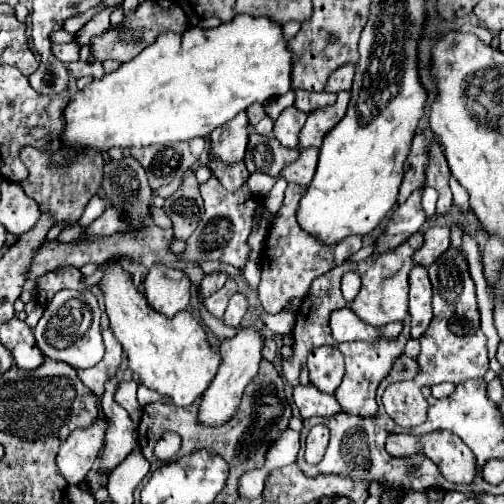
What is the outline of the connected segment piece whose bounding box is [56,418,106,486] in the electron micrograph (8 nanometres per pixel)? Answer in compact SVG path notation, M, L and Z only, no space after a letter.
M106 418L96 420L90 428L72 432L68 436L58 454L56 454L56 466L58 474L66 480L68 486L80 484L88 470L92 468L92 462L96 460L102 442L104 442L104 432L106 432Z

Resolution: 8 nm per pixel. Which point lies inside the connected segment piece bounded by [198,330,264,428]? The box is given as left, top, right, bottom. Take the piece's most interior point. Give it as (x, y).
(241, 354)

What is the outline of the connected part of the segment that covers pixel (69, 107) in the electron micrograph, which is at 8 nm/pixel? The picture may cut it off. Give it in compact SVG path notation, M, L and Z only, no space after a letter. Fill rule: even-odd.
M236 16L232 22L220 24L218 28L210 30L194 26L188 28L184 34L162 32L156 42L144 48L136 58L120 64L118 70L104 74L98 80L92 80L84 90L78 90L76 96L66 104L66 108L62 110L64 128L58 136L60 148L50 162L50 168L60 170L68 166L70 152L108 152L110 148L170 144L178 140L192 140L196 136L208 138L214 128L226 124L250 104L266 104L272 98L286 94L290 90L290 70L292 64L286 40L282 36L282 26L276 28L276 24L264 20L264 16Z

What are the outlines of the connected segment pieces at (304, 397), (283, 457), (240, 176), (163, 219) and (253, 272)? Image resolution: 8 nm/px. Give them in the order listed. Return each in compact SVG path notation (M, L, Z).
M312 384L308 386L296 386L294 388L294 402L300 410L300 416L306 418L314 418L314 416L334 416L340 412L340 404L336 402L336 398L332 394L324 394L318 388L314 388Z
M288 430L284 432L284 436L268 450L268 456L266 456L266 464L262 468L264 474L270 474L272 470L278 470L278 468L284 468L292 462L296 462L296 454L298 454L298 432L294 430Z
M216 156L210 158L208 166L212 168L214 176L220 180L220 184L226 190L236 190L242 184L246 184L248 180L248 170L244 166L244 162L236 162L236 164L224 164L222 160L218 160Z
M150 204L150 218L154 220L154 224L158 224L160 228L172 228L172 224L170 224L170 218L164 214L164 210L162 208L156 208L154 204Z
M250 260L250 262L246 264L244 278L246 278L246 282L248 282L248 286L250 286L252 290L254 290L254 288L258 288L258 282L260 282L260 262Z

